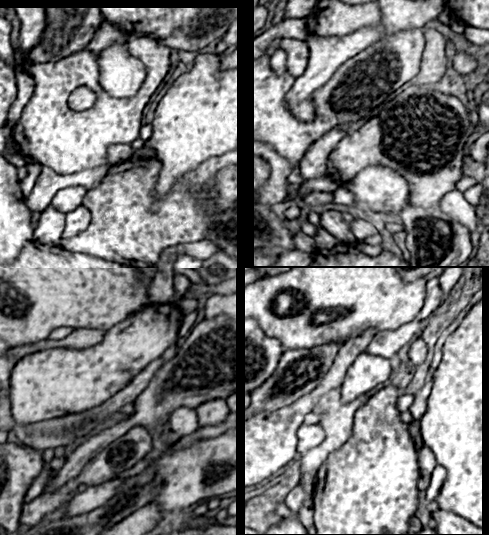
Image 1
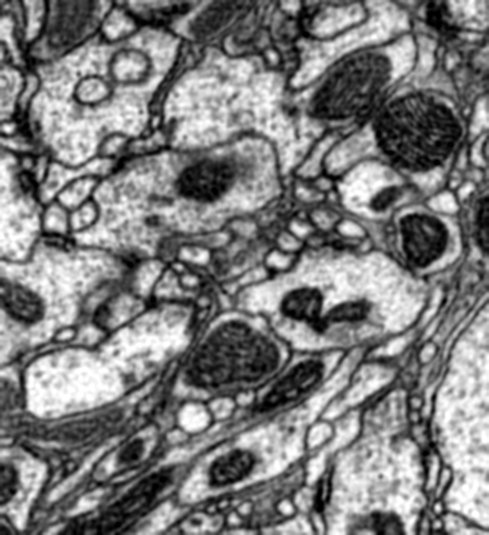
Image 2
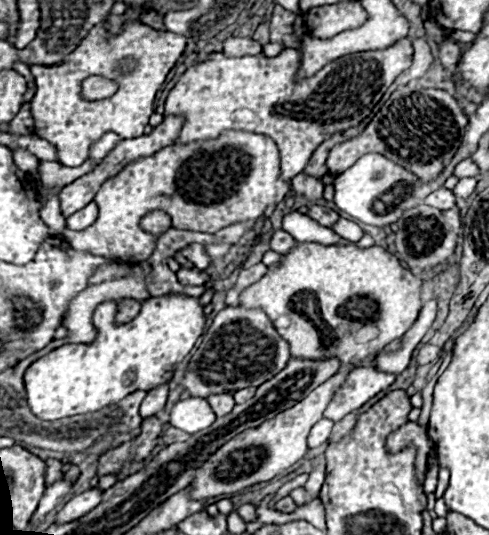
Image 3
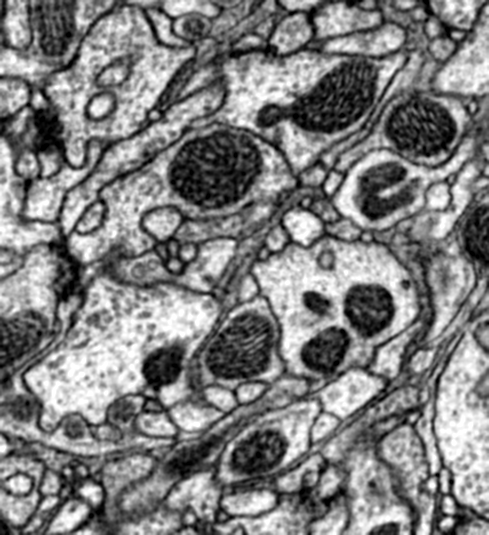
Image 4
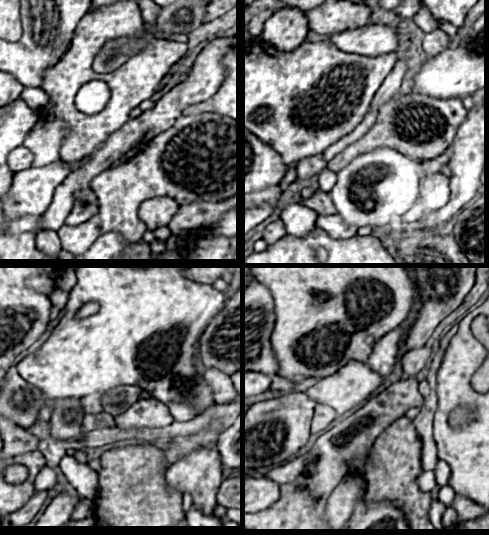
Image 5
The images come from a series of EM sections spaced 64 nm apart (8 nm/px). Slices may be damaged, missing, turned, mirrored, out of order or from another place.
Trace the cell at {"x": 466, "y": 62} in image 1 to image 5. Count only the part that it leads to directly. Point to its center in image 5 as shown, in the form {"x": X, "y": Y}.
{"x": 435, "y": 42}

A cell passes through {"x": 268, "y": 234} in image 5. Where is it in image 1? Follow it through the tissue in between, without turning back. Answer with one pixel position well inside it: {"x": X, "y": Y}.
{"x": 305, "y": 243}

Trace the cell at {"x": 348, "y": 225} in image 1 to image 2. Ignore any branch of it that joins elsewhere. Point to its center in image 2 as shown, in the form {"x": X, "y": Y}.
{"x": 326, "y": 221}

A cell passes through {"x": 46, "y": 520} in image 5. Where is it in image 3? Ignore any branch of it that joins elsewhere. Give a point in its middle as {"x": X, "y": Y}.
{"x": 79, "y": 506}

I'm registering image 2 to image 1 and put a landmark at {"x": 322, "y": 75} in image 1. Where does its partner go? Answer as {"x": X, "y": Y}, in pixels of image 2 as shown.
{"x": 313, "y": 77}

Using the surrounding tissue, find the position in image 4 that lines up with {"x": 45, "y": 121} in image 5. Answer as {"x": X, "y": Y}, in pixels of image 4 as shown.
{"x": 54, "y": 130}

